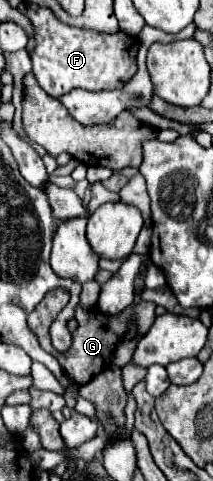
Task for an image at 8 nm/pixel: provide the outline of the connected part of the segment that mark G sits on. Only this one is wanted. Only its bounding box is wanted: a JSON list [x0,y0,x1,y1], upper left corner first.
[28,301,156,385]

